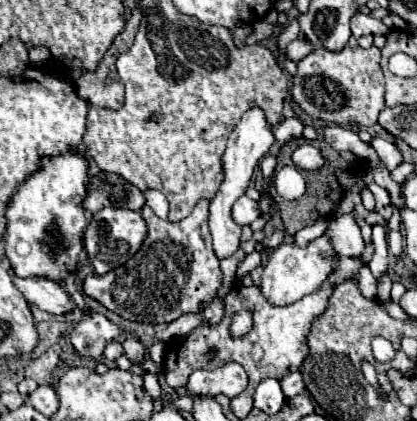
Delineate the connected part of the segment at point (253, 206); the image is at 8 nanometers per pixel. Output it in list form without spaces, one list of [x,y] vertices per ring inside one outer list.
[[[246,194],[240,196],[234,206],[232,206],[232,218],[244,226],[244,224],[252,224],[256,218],[260,216],[260,206],[258,202],[254,202],[252,198],[248,198]]]

